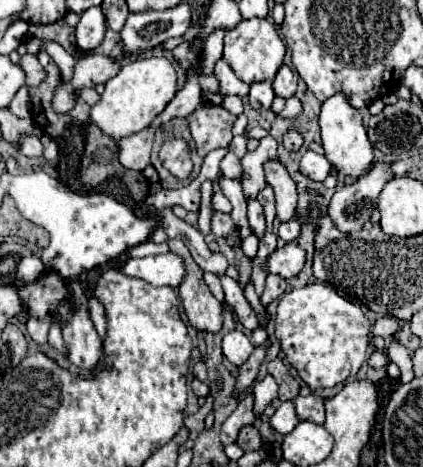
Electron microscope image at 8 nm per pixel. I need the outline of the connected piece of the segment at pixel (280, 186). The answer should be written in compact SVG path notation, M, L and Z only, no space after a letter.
M266 161L264 163L264 173L266 173L266 181L270 183L270 187L274 189L276 195L276 215L280 221L288 221L294 217L294 209L296 209L296 183L292 181L292 177L288 175L286 167L278 161Z

